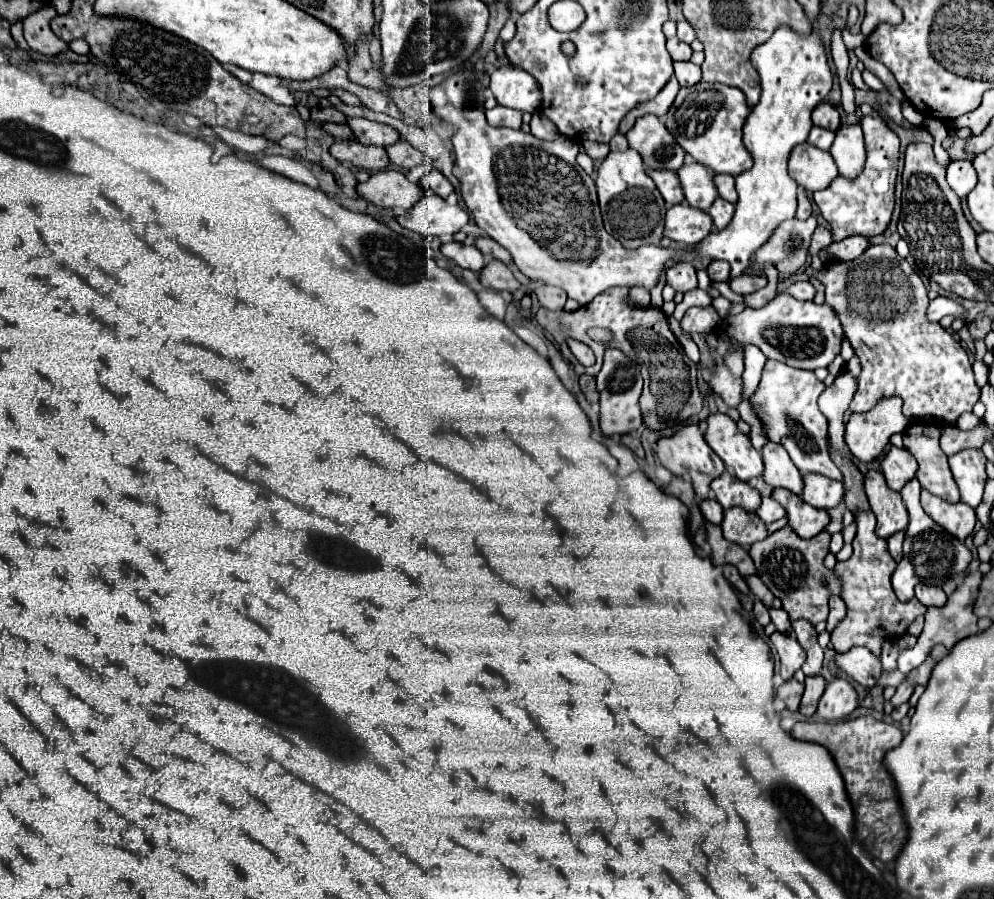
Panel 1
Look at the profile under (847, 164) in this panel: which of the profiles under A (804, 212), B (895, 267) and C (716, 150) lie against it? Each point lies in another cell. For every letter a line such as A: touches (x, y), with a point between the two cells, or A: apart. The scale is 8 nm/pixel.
A: apart
B: apart
C: apart

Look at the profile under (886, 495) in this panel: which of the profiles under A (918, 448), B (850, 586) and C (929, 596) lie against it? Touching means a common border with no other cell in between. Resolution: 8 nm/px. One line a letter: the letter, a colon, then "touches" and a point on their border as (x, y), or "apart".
A: apart
B: touches (875, 525)
C: apart

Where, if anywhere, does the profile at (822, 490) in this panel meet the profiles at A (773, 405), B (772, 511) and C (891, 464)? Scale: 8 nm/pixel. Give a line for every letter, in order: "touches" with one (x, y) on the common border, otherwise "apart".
A: touches (823, 475)
B: apart
C: apart

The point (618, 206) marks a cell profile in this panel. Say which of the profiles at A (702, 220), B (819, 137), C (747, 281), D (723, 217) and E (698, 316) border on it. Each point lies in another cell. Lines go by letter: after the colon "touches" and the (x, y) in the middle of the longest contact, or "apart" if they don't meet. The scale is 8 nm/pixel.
A: touches (664, 221)
B: apart
C: apart
D: apart
E: apart

